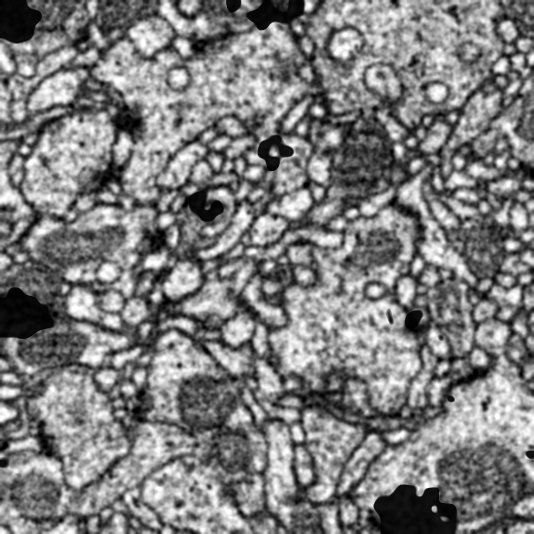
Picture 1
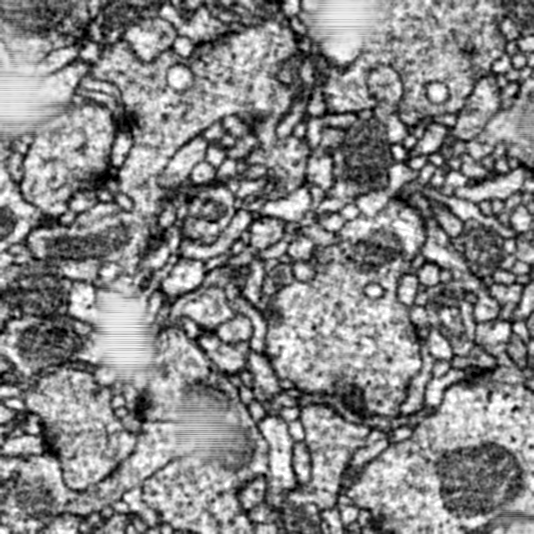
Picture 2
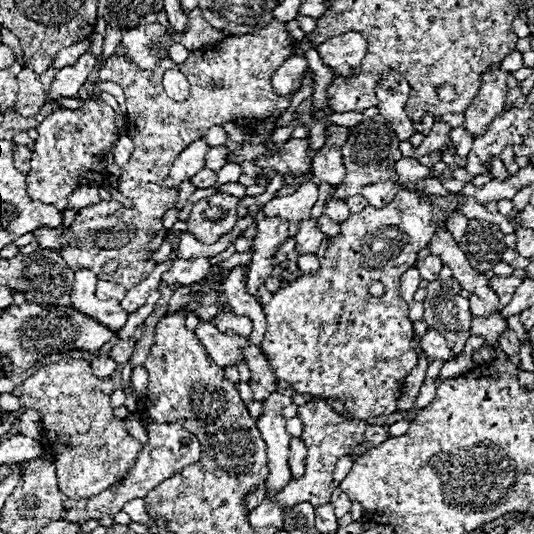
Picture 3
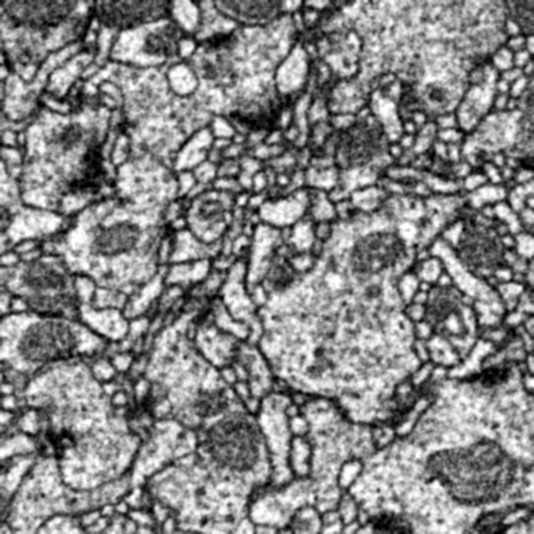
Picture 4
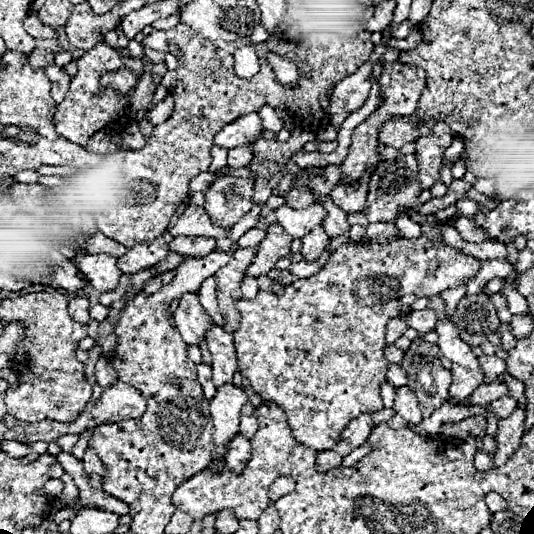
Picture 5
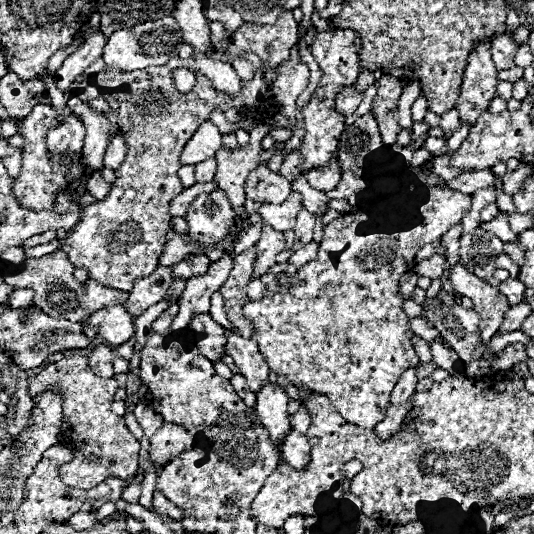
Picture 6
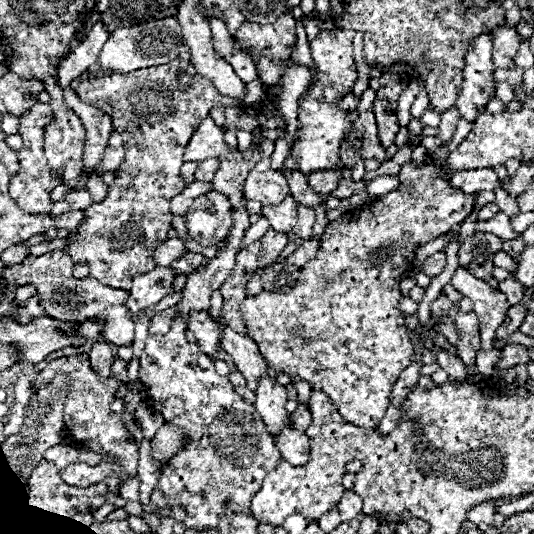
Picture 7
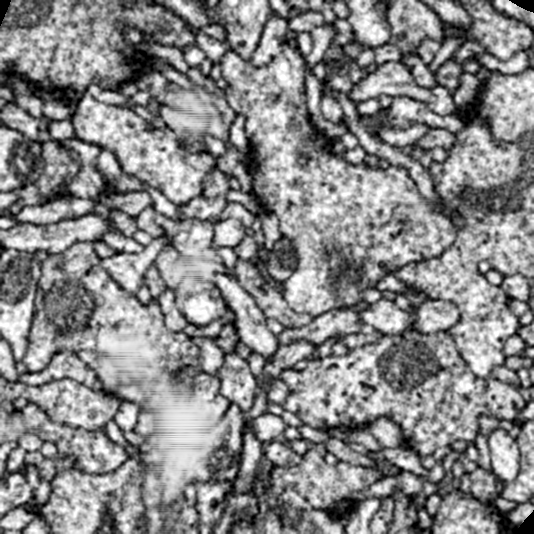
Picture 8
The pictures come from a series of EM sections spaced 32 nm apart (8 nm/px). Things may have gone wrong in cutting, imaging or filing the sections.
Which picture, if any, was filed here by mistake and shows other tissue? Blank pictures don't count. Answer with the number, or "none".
none

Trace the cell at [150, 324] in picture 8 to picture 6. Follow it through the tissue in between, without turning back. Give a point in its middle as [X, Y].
[119, 239]

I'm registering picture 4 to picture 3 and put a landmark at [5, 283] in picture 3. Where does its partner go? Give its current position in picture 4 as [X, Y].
[4, 293]

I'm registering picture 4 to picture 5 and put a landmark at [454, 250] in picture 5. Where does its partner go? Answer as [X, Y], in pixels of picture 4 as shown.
[439, 192]

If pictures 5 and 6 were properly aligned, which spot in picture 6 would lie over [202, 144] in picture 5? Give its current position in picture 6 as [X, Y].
[167, 171]

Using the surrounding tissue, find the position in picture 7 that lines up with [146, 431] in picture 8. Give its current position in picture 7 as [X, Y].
[68, 223]

